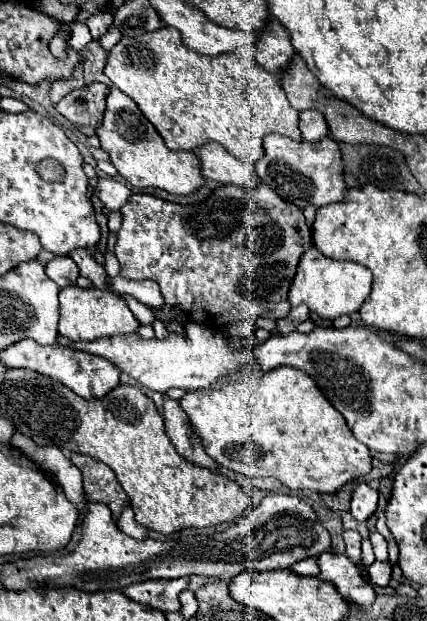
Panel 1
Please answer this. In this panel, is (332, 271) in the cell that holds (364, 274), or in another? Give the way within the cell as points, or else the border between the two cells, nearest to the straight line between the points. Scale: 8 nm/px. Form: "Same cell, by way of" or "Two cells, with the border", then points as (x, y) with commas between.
Same cell, by way of (354, 282)

